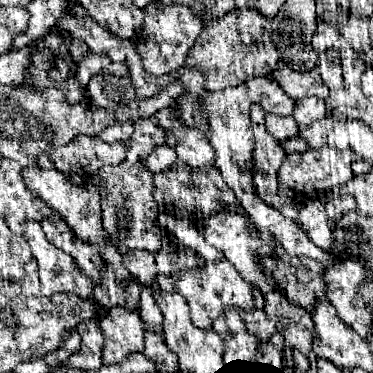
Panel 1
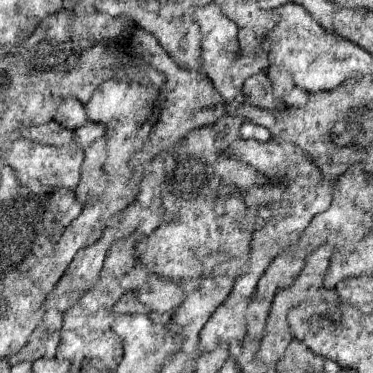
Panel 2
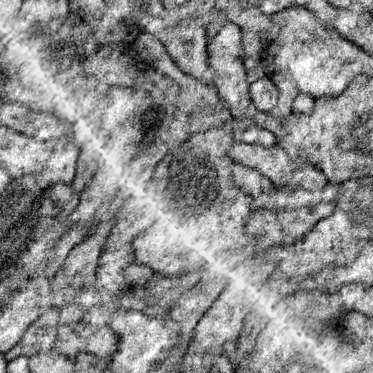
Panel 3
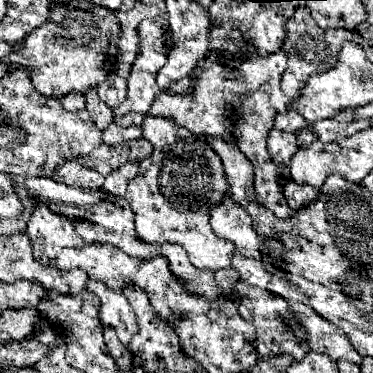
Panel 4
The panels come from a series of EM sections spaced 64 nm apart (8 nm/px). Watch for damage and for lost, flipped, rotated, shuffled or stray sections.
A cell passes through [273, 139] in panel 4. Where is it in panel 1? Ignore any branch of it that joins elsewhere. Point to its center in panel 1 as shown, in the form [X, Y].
[283, 128]

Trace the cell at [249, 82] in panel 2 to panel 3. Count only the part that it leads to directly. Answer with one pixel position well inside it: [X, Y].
[263, 93]

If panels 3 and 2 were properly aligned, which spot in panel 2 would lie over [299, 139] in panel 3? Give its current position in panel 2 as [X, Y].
[294, 135]

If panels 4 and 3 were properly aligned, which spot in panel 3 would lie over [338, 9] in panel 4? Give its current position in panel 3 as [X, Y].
[38, 14]

